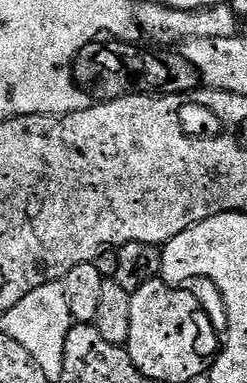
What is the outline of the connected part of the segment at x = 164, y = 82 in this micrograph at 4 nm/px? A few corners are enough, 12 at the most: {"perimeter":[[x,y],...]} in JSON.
{"perimeter":[[102,39],[74,60],[99,102],[193,93],[202,73],[182,51],[161,57]]}

